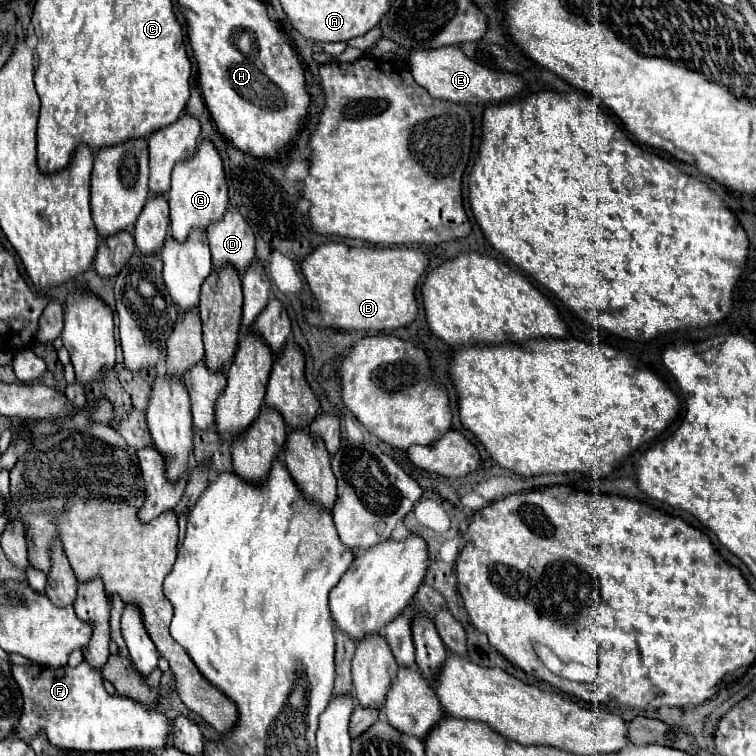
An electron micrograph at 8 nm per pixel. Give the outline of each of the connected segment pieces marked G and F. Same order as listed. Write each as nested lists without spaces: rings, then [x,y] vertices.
[[[207,140],[197,148],[195,156],[187,162],[179,162],[173,170],[171,190],[167,196],[169,210],[171,210],[171,236],[177,242],[185,242],[191,230],[195,228],[209,228],[211,224],[219,222],[227,212],[227,182],[223,174],[223,162],[215,146]]]
[[[81,662],[75,668],[63,666],[55,670],[37,670],[33,666],[13,666],[11,672],[23,696],[23,712],[13,734],[27,744],[31,744],[31,740],[39,732],[43,732],[49,744],[53,744],[55,748],[71,750],[71,752],[123,752],[133,748],[151,750],[151,748],[161,748],[169,742],[169,734],[171,734],[169,718],[165,718],[159,710],[147,710],[143,704],[137,704],[131,698],[107,694],[101,682],[101,674],[93,672],[87,666],[87,662]]]

